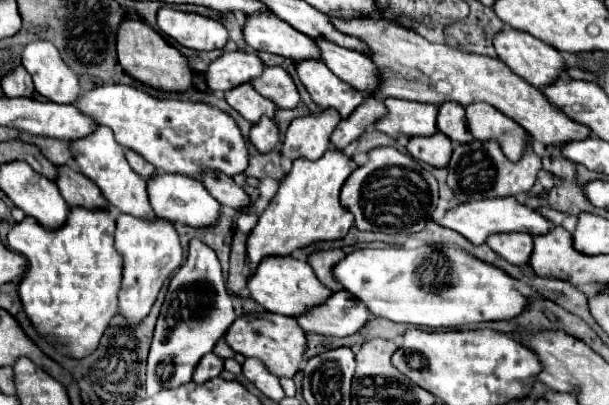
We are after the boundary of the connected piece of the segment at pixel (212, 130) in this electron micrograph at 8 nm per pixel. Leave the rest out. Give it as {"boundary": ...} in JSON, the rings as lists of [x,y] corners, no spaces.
{"boundary":[[[106,84],[82,94],[82,104],[76,104],[76,106],[84,114],[92,116],[98,124],[108,126],[122,148],[134,150],[162,174],[184,174],[184,176],[202,180],[206,172],[220,172],[234,178],[248,168],[248,148],[240,128],[236,126],[232,116],[228,116],[226,112],[222,112],[212,104],[178,100],[178,98],[160,98],[144,90],[138,90],[134,86]]]}

